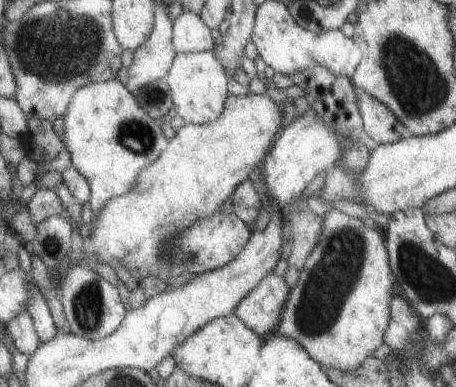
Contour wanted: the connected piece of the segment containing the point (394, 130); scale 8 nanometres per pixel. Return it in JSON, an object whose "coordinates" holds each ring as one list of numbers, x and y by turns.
{"coordinates":[[355,89,355,101,361,118,362,130,374,141,374,145,393,143,401,137,401,125,393,113,362,90]]}

